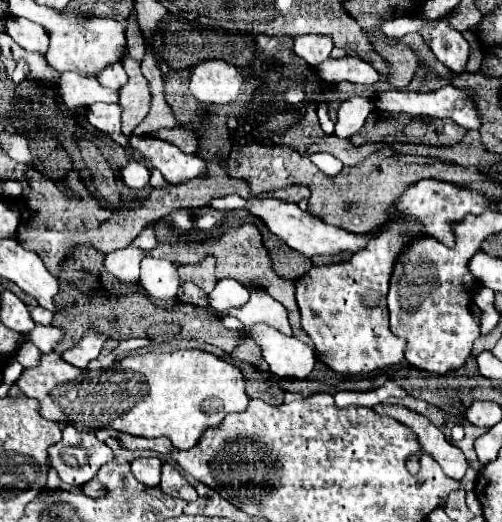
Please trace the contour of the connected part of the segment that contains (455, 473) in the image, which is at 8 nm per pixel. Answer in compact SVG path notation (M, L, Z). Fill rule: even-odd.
M376 405L374 411L394 417L396 421L408 425L418 435L418 439L422 443L422 451L432 455L442 465L442 469L448 477L462 481L462 477L468 469L464 453L458 447L454 447L452 443L448 443L444 439L444 433L438 427L434 427L424 415L418 415L410 409L406 409L404 405Z

